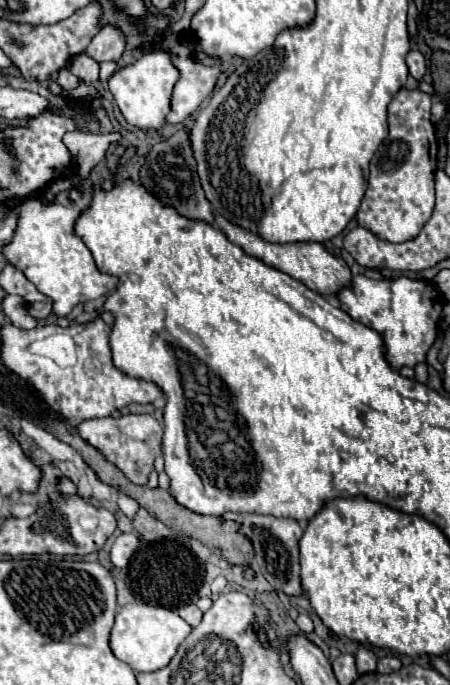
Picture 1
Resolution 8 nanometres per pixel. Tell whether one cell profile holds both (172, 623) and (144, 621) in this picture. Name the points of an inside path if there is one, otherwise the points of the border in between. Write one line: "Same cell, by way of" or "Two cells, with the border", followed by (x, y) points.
Same cell, by way of (166, 622)

